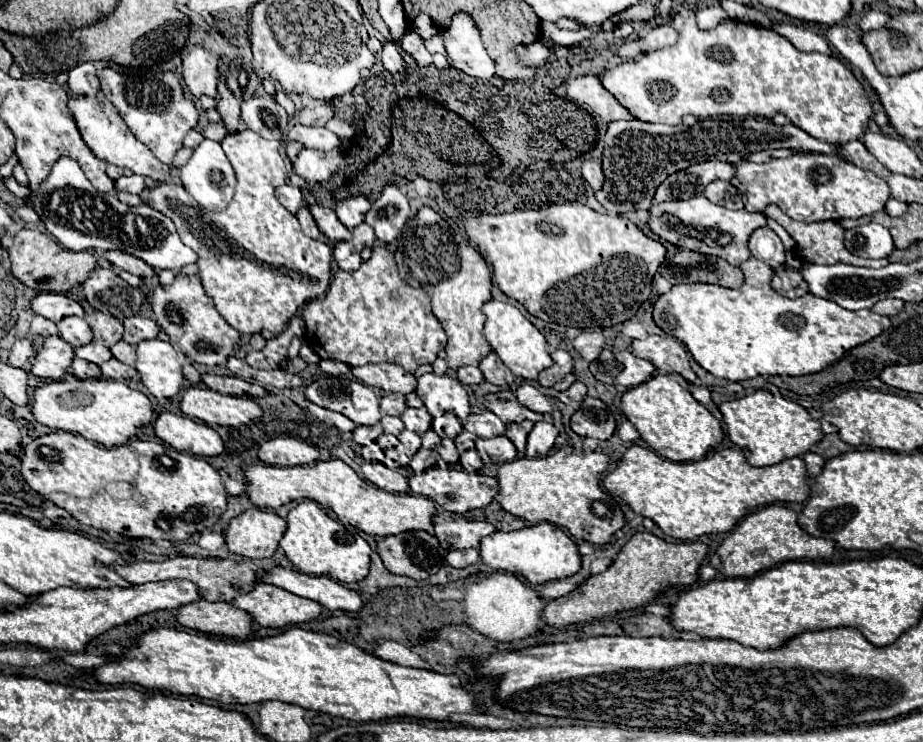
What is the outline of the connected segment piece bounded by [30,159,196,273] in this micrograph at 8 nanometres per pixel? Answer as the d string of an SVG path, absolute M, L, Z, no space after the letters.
M60 159L46 183L42 183L38 193L32 193L30 207L40 215L46 229L70 251L122 251L134 255L148 263L150 267L180 271L184 265L196 261L196 253L186 247L174 223L162 215L160 211L152 209L146 203L138 207L130 207L118 201L116 193L100 193L84 175L74 179L74 171L80 171L78 163L72 159Z

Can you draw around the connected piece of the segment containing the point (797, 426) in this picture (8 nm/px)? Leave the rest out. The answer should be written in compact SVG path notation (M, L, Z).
M758 389L752 395L734 401L720 403L718 409L728 425L730 441L742 449L746 461L752 467L768 467L784 459L800 457L808 453L812 445L820 443L824 437L820 421L812 419L804 407L800 407L790 399L776 397L764 389Z

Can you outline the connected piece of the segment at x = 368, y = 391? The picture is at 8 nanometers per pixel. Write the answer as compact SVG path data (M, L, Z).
M322 377L306 387L306 397L330 411L338 411L356 425L376 425L382 419L374 389L346 377Z

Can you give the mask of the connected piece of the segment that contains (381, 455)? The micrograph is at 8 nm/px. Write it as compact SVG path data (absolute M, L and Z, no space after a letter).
M376 442L368 446L363 446L361 456L368 462L377 461L384 463L386 459L384 451L378 446Z

